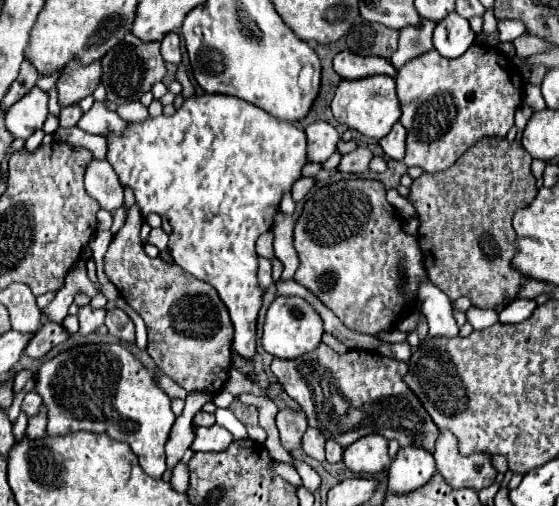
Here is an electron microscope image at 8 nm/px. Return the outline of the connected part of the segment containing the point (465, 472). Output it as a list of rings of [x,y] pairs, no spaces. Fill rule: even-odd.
[[[441,432],[433,458],[439,474],[451,488],[481,490],[495,482],[497,470],[491,466],[489,454],[461,456],[457,450],[457,440],[451,432]]]

